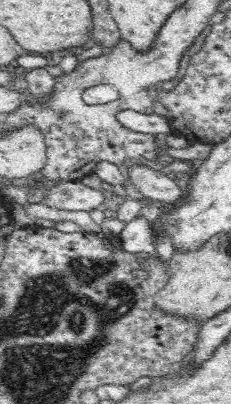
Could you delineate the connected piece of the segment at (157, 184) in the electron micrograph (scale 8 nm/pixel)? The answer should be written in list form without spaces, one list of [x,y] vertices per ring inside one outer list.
[[[133,165],[128,168],[129,180],[147,198],[176,204],[185,198],[185,188],[177,185],[171,177],[164,175],[161,171],[151,169],[145,165]]]

